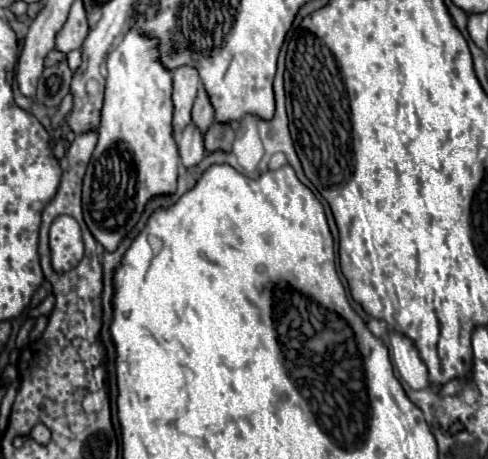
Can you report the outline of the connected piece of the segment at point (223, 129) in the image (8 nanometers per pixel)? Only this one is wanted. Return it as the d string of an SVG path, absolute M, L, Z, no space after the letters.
M214 122L206 132L206 152L212 150L230 150L234 142L234 126L230 122Z

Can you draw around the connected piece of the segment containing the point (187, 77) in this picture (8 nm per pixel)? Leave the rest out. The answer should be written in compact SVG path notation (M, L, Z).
M194 66L174 68L174 134L182 132L182 124L190 124L190 110L200 86L200 76Z

